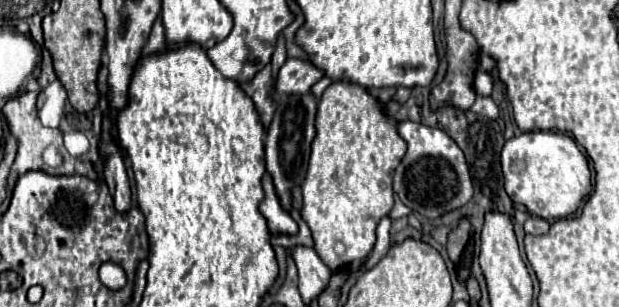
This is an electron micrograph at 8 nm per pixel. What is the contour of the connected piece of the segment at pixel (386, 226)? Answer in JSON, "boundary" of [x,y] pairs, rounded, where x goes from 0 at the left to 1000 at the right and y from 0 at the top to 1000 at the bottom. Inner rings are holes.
{"boundary":[[[620,704],[611,730],[611,749],[607,749],[607,801],[604,801],[604,821],[601,834],[595,840],[591,853],[591,873],[601,873],[627,814],[627,749],[630,749],[630,710]]]}

